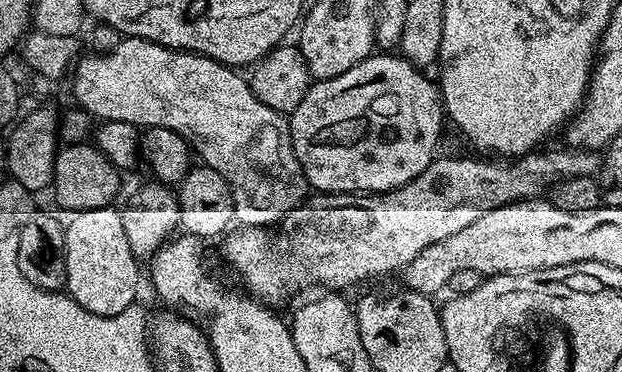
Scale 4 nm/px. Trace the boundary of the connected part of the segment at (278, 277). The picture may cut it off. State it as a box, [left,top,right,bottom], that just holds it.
[224,148,603,304]

